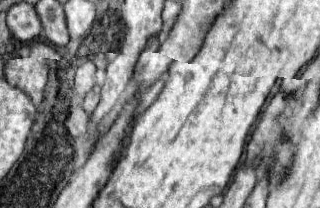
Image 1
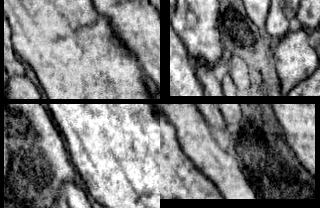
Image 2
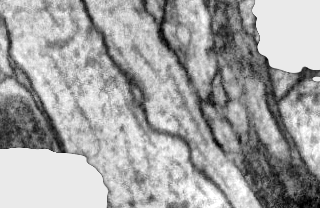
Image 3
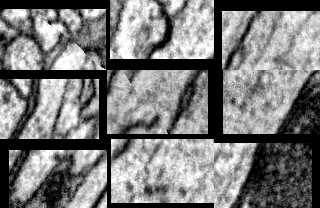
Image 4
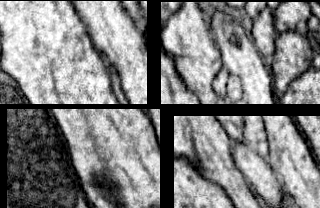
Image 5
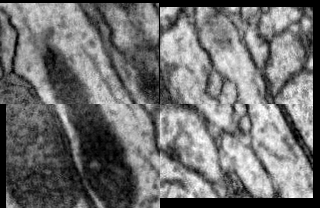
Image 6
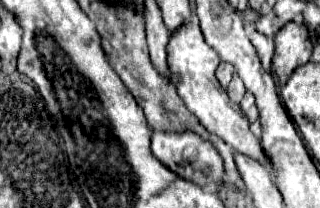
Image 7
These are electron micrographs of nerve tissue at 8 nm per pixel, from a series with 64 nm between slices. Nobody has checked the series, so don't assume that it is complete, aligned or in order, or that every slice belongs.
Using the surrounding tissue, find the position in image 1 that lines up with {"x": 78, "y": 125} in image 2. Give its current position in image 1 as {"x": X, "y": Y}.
{"x": 236, "y": 124}

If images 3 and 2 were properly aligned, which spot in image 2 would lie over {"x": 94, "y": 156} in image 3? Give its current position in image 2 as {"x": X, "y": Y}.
{"x": 97, "y": 156}

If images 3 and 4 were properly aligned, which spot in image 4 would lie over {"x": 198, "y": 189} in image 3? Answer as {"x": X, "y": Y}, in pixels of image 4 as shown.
{"x": 119, "y": 177}

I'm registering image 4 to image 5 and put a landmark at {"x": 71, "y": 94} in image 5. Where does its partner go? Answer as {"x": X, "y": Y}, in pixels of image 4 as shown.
{"x": 250, "y": 96}

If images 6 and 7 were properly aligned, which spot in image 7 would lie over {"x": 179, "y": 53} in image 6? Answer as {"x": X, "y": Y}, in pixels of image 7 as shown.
{"x": 186, "y": 46}

